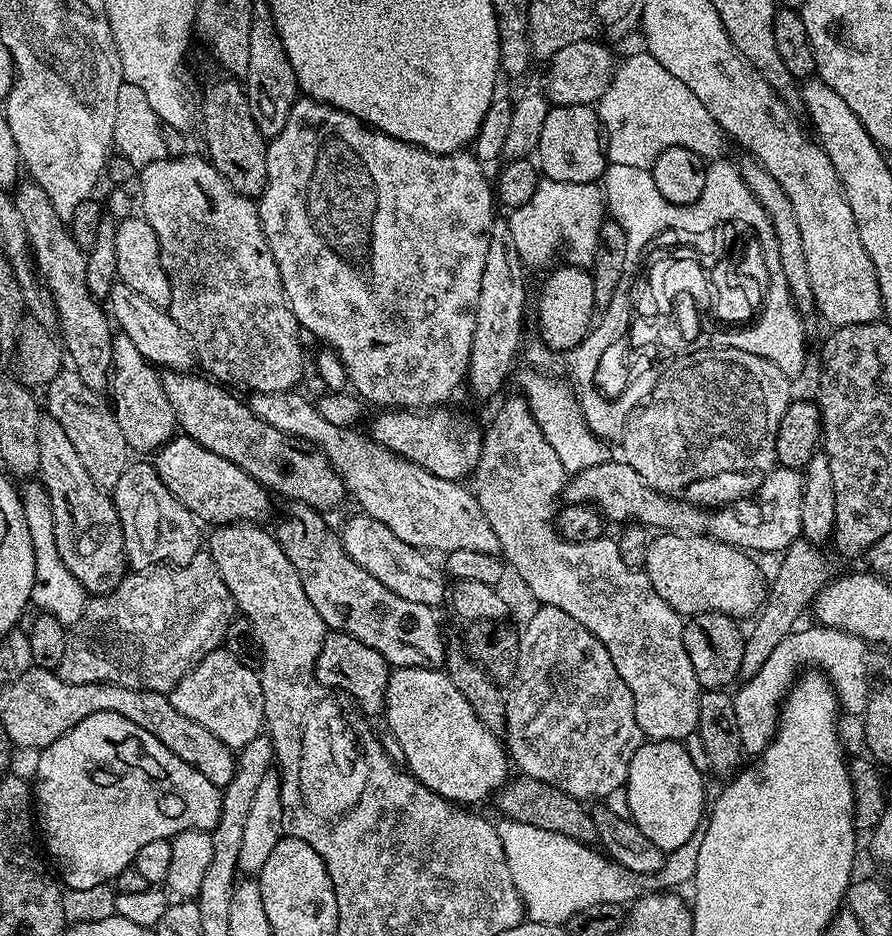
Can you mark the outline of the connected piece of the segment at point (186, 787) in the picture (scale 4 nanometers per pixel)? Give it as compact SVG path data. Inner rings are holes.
M99 712L90 714L90 718L82 718L82 722L78 722L78 726L74 726L74 730L62 734L62 738L58 738L54 742L50 742L50 746L40 749L38 770L34 781L34 812L38 817L38 828L42 833L43 843L44 840L48 843L47 859L54 865L55 875L61 885L65 889L83 890L89 889L90 886L115 881L116 876L122 874L122 870L133 867L138 850L142 850L142 846L146 846L146 842L171 840L179 832L185 832L191 828L199 832L211 832L218 819L218 790L214 786L214 782L210 782L210 778L206 778L206 774L194 770L194 766L190 766L190 762L182 762L182 758L178 758L178 754L174 754L174 750L166 750L166 746L162 746L162 742L158 742L158 738L154 738L154 734L150 734L150 730L142 730L142 726L134 726L134 722L130 722L130 718L122 718L122 714Z

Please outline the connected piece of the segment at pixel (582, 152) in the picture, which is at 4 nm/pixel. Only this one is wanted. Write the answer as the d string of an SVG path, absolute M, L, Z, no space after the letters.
M557 104L549 107L535 155L540 156L539 171L549 180L575 184L597 183L606 167L606 144L602 139L599 111L590 104Z

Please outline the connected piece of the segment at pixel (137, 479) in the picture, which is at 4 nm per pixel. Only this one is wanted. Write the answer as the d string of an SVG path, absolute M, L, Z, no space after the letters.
M129 463L110 495L122 526L124 554L129 569L141 572L156 564L185 564L201 551L201 525L192 512L186 510L174 494L170 494L151 463Z

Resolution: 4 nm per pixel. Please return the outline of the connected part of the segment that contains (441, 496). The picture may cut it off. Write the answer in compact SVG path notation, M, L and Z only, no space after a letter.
M293 389L255 392L249 395L248 405L264 424L315 444L342 478L347 495L360 503L359 511L363 515L394 530L402 542L429 553L482 550L482 554L497 554L501 551L498 534L494 534L494 526L486 522L475 491L468 489L467 492L463 483L430 474L430 470L397 456L356 428L337 427L322 418L315 405L298 393Z

